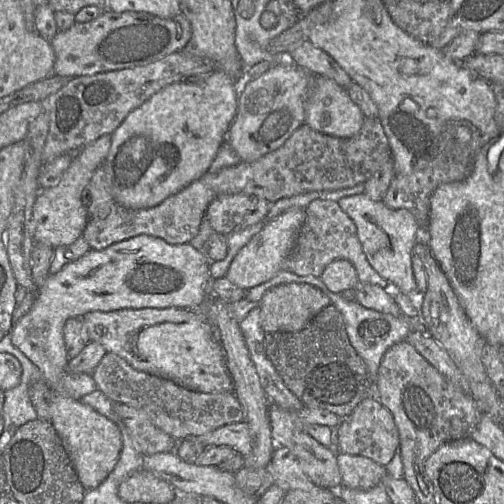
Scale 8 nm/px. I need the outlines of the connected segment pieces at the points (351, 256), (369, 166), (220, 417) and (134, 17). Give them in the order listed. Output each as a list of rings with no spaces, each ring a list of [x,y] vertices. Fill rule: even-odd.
[[[315,199],[306,208],[306,218],[297,237],[295,247],[286,261],[285,269],[298,276],[320,277],[326,266],[334,260],[350,261],[359,283],[378,285],[390,290],[390,284],[371,266],[358,238],[357,228],[336,201]]]
[[[364,118],[359,132],[350,138],[325,135],[304,123],[278,149],[251,162],[241,161],[217,172],[207,171],[154,207],[130,209],[116,202],[111,207],[103,207],[98,217],[88,217],[82,236],[94,250],[139,235],[161,238],[174,245],[185,244],[197,235],[209,204],[221,195],[250,194],[274,203],[281,198],[311,191],[350,188],[364,184],[390,159],[388,139],[378,118]]]
[[[107,352],[92,372],[97,389],[114,402],[142,409],[153,424],[177,441],[194,438],[219,427],[244,421],[244,412],[234,392],[204,393],[134,369],[125,359]]]
[[[104,10],[95,20],[75,23],[69,29],[58,31],[50,40],[55,52],[54,75],[75,78],[100,72],[130,69],[145,66],[163,57],[181,51],[192,37],[190,22],[181,12],[173,18],[160,18],[145,12],[126,11],[122,13]]]

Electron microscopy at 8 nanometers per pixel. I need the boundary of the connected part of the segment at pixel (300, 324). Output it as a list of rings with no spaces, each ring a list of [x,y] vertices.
[[[304,283],[282,284],[266,291],[259,302],[261,327],[267,334],[298,332],[303,330],[322,309],[329,305],[331,305],[331,300],[312,285]]]

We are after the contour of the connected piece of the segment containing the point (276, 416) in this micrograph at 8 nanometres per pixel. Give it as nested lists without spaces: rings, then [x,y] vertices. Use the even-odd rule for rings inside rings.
[[[270,403],[268,416],[272,439],[277,446],[288,448],[297,458],[306,477],[316,486],[336,490],[341,487],[341,473],[337,464],[337,452],[333,448],[323,446],[305,432],[305,425],[318,424],[335,429],[341,422],[336,414],[317,408],[303,407],[294,412],[285,410],[274,403]]]

